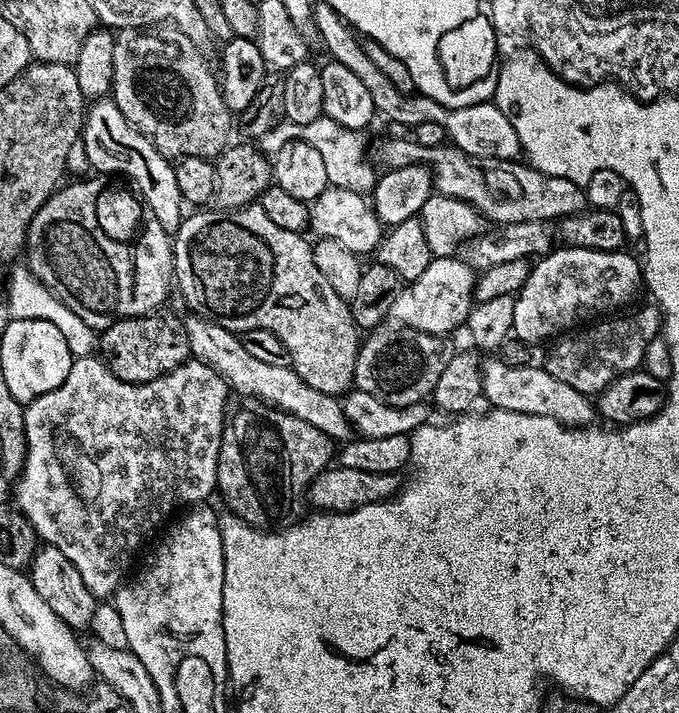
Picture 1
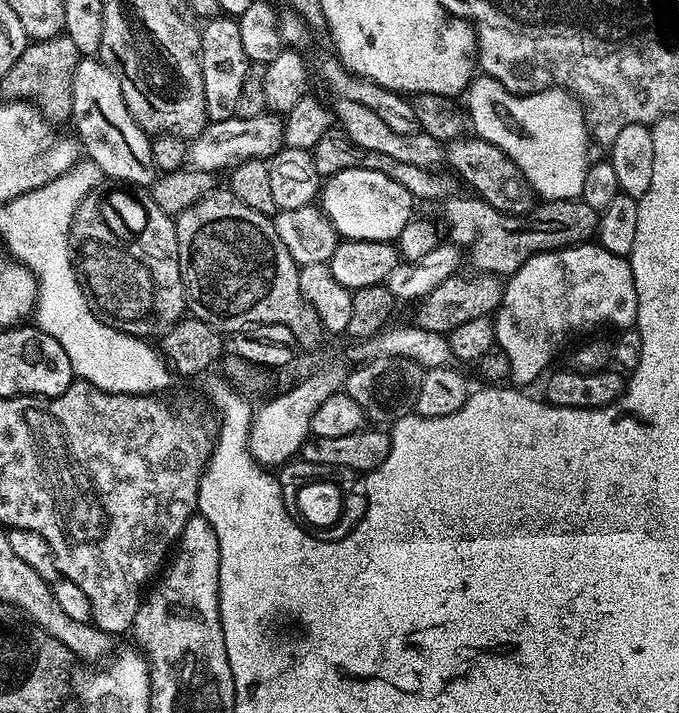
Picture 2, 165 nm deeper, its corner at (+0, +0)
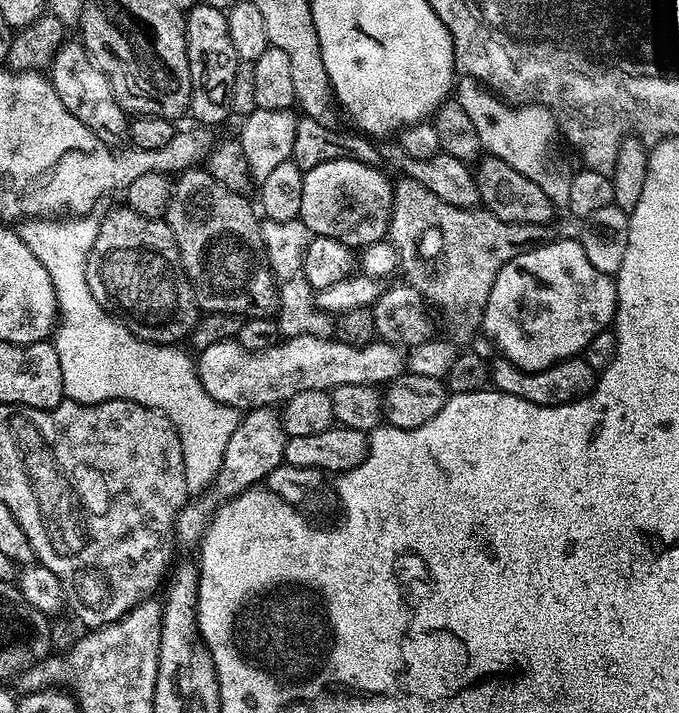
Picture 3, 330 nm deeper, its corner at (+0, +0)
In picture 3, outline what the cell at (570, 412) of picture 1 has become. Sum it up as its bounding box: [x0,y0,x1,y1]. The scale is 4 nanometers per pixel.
[195,336,405,410]

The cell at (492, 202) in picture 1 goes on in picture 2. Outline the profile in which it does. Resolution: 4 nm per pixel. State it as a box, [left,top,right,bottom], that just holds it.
[310,126,462,202]

